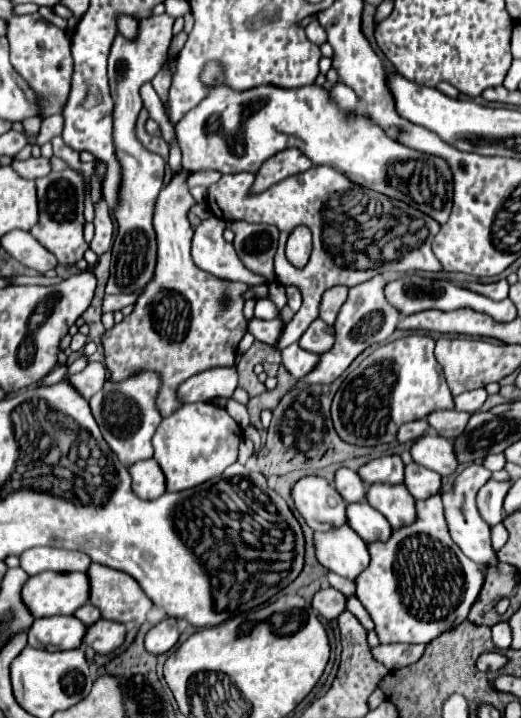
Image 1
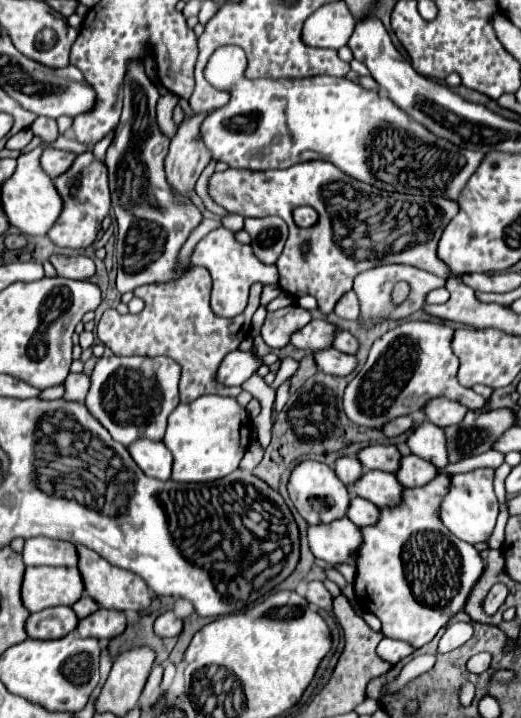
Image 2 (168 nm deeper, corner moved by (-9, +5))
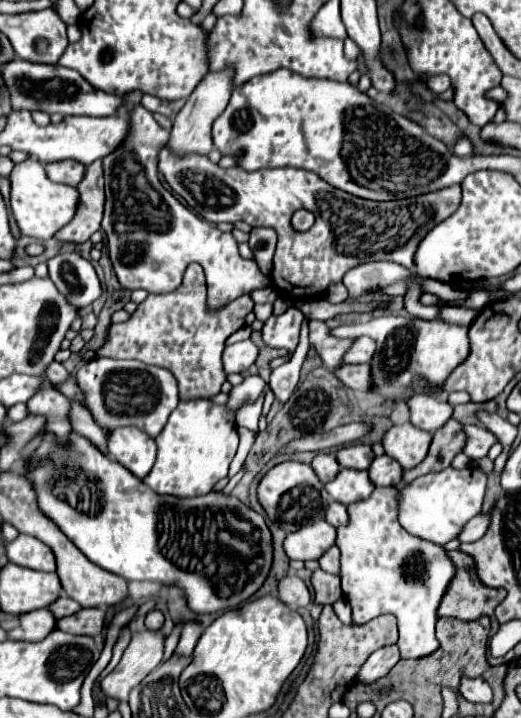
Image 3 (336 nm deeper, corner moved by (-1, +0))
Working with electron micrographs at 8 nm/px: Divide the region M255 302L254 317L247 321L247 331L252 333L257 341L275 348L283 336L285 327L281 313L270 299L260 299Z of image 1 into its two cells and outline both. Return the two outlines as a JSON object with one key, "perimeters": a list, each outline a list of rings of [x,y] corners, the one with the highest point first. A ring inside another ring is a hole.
{"perimeters":[[[[260,299],[255,302],[254,316],[257,319],[272,320],[273,318],[281,318],[281,313],[278,312],[278,309],[270,299]]],[[[253,317],[247,321],[248,332],[257,341],[260,341],[264,344],[271,345],[273,348],[277,347],[281,336],[283,336],[283,329],[285,327],[284,321],[282,318],[273,318],[272,320],[262,320]]]]}

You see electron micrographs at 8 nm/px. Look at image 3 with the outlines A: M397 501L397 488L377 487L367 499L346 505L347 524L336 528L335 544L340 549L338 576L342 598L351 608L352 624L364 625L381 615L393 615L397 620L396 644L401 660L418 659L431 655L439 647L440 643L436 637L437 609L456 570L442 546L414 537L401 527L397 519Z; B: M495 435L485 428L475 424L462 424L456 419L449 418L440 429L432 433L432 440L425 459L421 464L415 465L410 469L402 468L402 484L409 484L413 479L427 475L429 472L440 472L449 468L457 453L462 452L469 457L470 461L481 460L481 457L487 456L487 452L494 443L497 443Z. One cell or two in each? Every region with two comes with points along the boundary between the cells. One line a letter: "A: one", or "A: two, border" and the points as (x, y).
A: one
B: two, border (462, 424), (461, 431), (464, 435), (465, 443), (461, 447), (462, 451)

